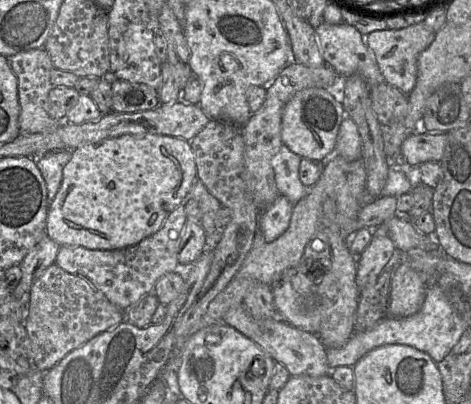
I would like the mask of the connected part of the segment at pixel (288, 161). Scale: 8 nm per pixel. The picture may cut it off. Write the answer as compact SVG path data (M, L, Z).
M282 144L279 152L271 160L274 178L280 195L286 197L293 205L301 200L307 193L299 179L299 166L301 157Z

